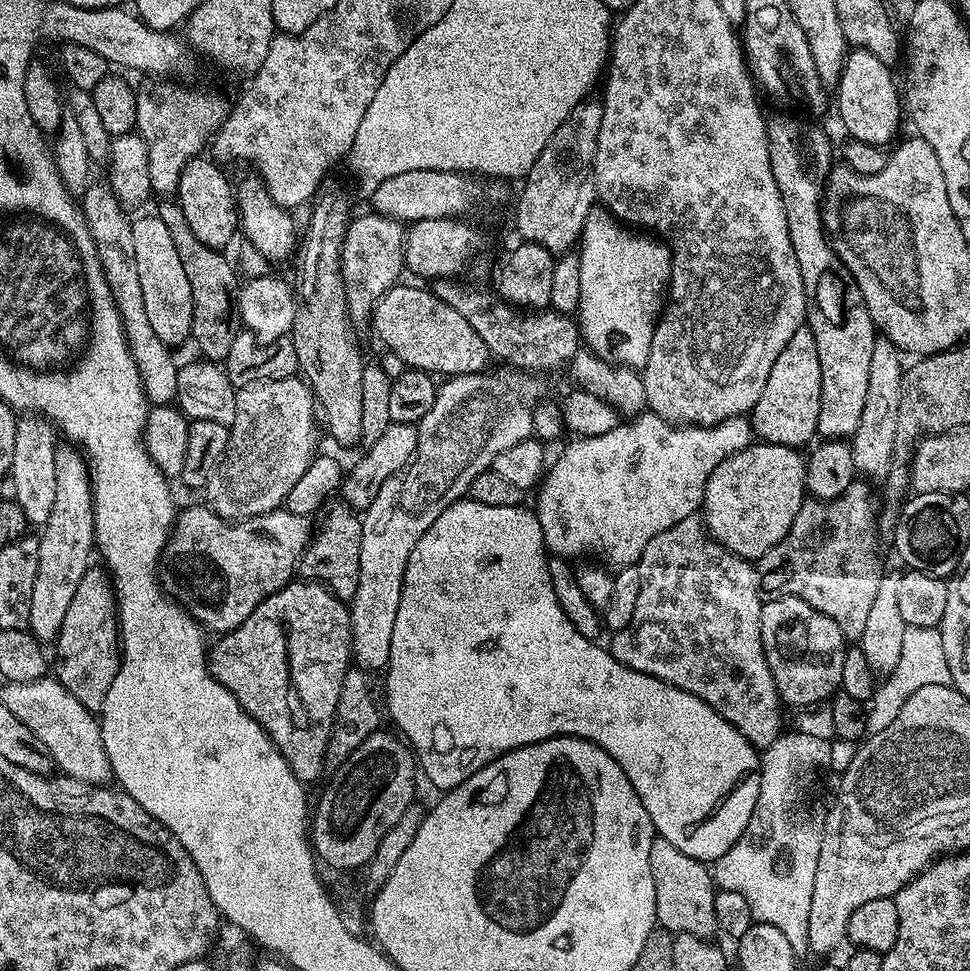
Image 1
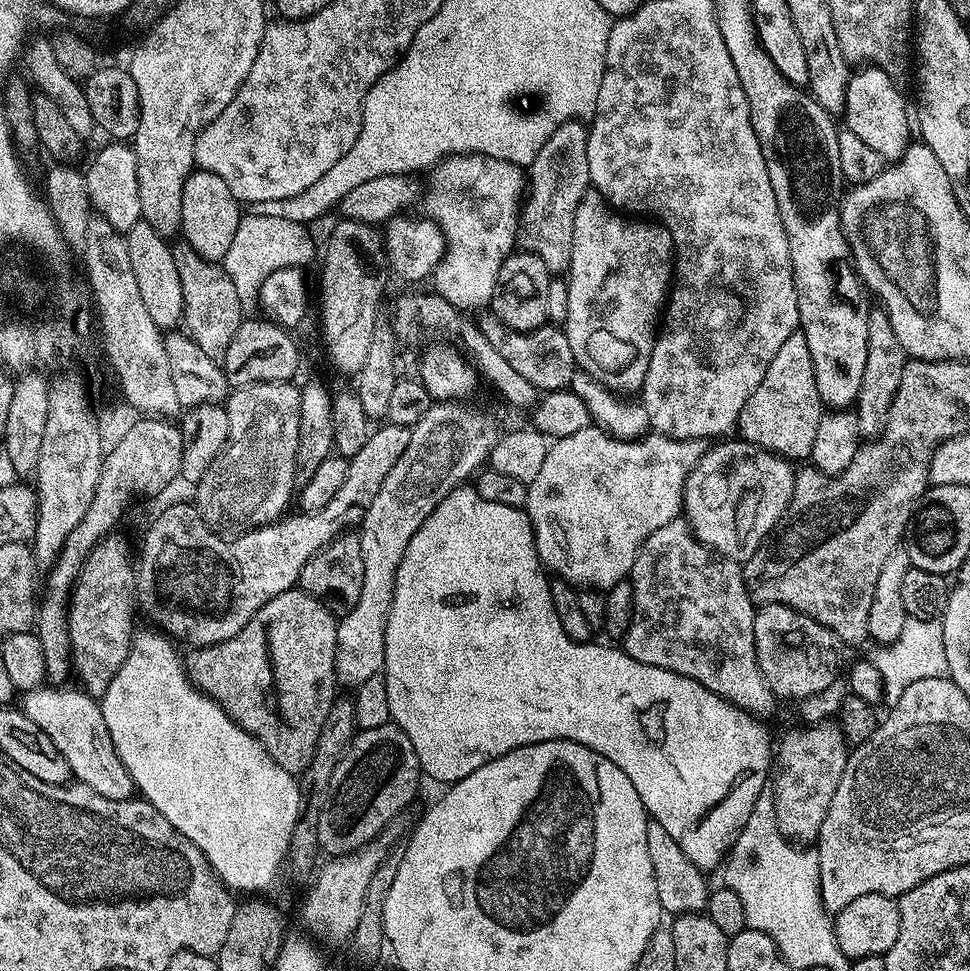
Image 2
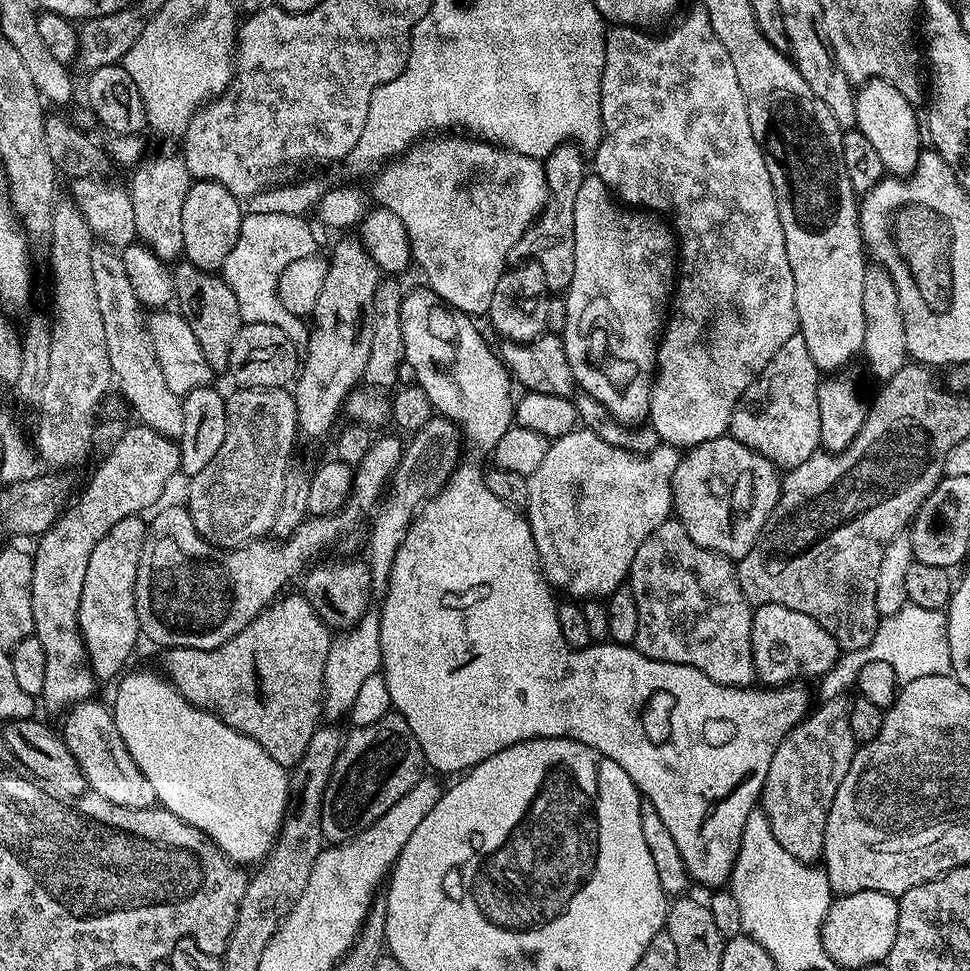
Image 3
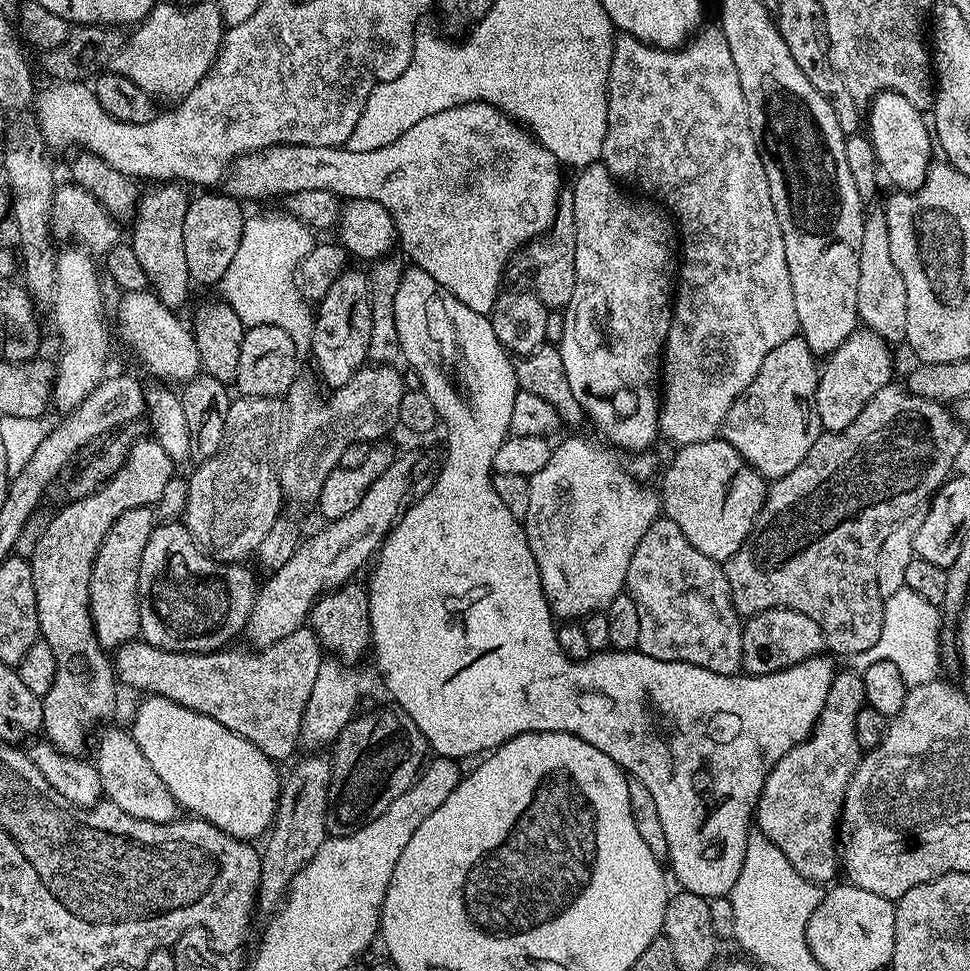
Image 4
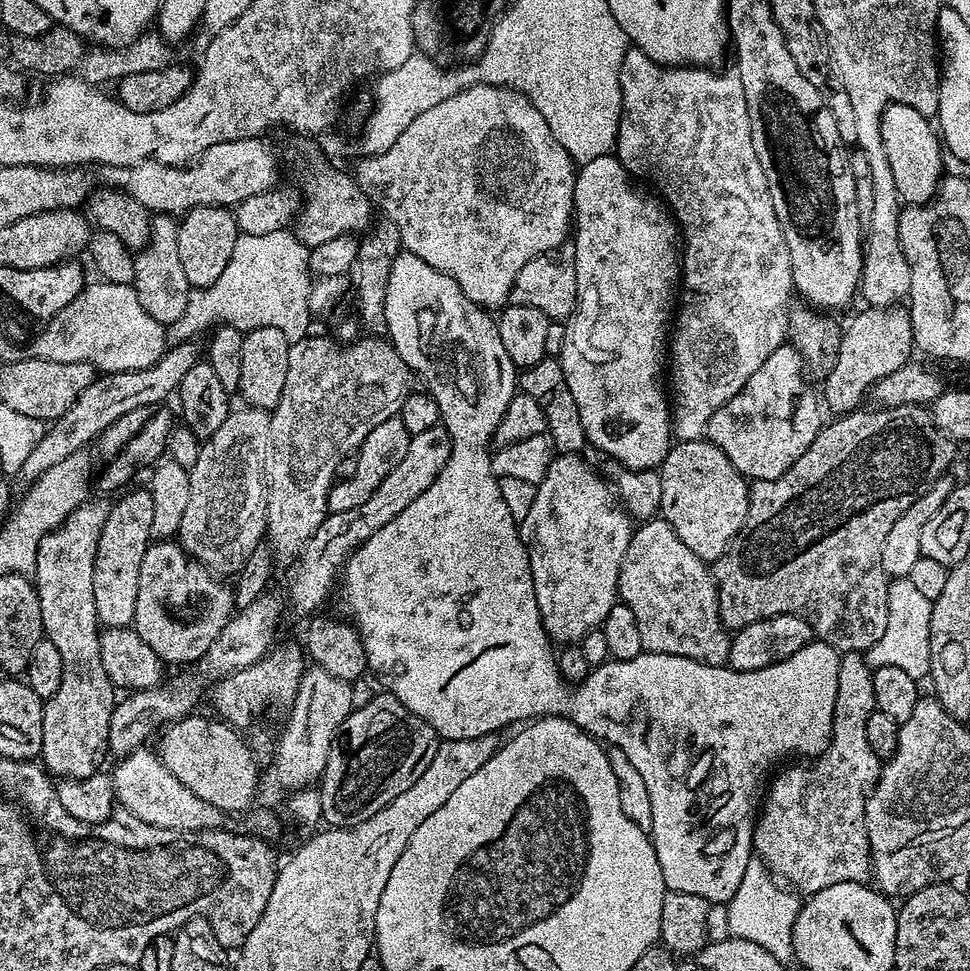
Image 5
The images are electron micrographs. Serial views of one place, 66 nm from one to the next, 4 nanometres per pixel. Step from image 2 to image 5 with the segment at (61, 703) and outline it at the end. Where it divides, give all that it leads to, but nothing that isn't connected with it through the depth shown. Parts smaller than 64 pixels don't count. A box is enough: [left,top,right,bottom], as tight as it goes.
[111,747,225,832]

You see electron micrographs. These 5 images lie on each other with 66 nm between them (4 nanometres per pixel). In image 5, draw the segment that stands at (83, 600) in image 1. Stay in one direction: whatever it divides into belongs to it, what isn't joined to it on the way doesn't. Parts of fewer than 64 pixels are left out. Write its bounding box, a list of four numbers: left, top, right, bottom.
[94,487,154,628]

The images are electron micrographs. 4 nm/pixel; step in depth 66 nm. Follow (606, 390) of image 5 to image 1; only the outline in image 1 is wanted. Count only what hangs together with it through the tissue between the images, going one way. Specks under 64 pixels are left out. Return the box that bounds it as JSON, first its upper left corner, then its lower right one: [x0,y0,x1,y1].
[574,206,672,369]

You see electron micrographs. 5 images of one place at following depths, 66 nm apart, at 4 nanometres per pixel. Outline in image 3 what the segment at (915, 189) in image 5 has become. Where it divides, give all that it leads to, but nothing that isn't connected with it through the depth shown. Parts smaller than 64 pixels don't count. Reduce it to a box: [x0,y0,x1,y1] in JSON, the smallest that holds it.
[856,80,922,178]

